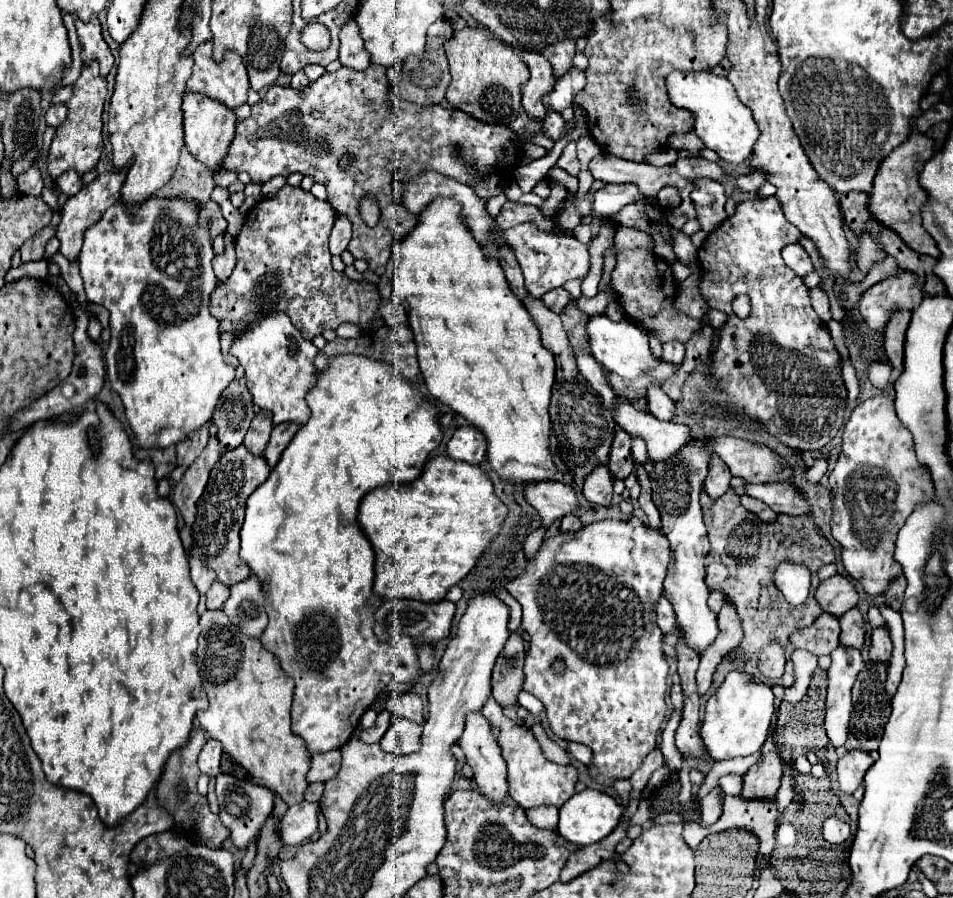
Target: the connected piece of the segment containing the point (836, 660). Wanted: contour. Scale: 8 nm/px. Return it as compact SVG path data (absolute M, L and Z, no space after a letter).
M836 647L832 653L832 665L828 669L828 699L826 699L826 733L832 747L840 747L848 739L848 721L852 713L850 689L864 669L864 661L858 649Z

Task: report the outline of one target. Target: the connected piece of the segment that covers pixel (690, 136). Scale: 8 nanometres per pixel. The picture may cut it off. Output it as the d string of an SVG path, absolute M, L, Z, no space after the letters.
M690 131L690 133L684 133L684 135L672 135L668 139L668 147L672 147L672 149L686 149L686 151L696 153L696 151L700 151L704 147L704 143L700 143L698 135L694 135L694 131Z

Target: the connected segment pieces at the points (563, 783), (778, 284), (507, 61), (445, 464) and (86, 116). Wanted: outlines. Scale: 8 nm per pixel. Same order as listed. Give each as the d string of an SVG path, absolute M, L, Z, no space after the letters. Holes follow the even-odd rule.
M504 717L504 723L498 725L500 735L498 735L498 745L502 749L502 757L508 763L508 795L514 799L516 805L522 809L530 807L540 807L540 805L554 805L562 807L572 795L574 795L574 783L578 781L576 769L556 765L548 761L540 749L540 743L532 735L532 731L524 725L518 725L510 719Z
M768 197L764 201L744 201L736 207L734 217L728 217L712 235L708 235L698 251L698 261L702 273L702 295L710 307L728 315L712 363L714 375L710 379L716 381L728 397L736 399L738 407L762 421L768 433L784 445L798 451L814 451L828 445L844 427L848 393L842 381L840 353L824 321L810 305L810 291L802 277L794 275L780 257L780 251L786 245L796 243L800 237L802 233L788 223L776 197ZM738 293L748 293L752 299L752 313L746 319L736 317L732 311L732 299Z
M462 29L446 41L446 55L450 63L452 83L446 91L450 107L472 115L478 121L508 125L518 117L520 111L520 85L528 81L528 67L520 53L504 41L492 37L482 29Z
M446 455L430 459L422 477L412 483L390 483L368 491L360 503L358 521L376 553L374 595L386 599L418 599L428 603L444 599L448 589L474 569L484 549L492 543L492 539L496 539L506 513L506 505L494 495L492 481L478 465L452 461Z
M96 61L84 63L80 77L74 83L72 97L66 101L68 115L66 121L56 127L56 135L50 145L48 155L48 175L52 179L60 177L68 169L76 169L80 175L94 169L102 155L102 109L106 99L106 79L98 73Z

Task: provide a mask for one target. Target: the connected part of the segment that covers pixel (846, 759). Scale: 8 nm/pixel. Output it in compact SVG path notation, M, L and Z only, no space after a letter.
M848 751L844 757L838 759L836 771L838 771L838 783L844 793L854 793L862 781L866 771L872 767L874 759L864 751Z

